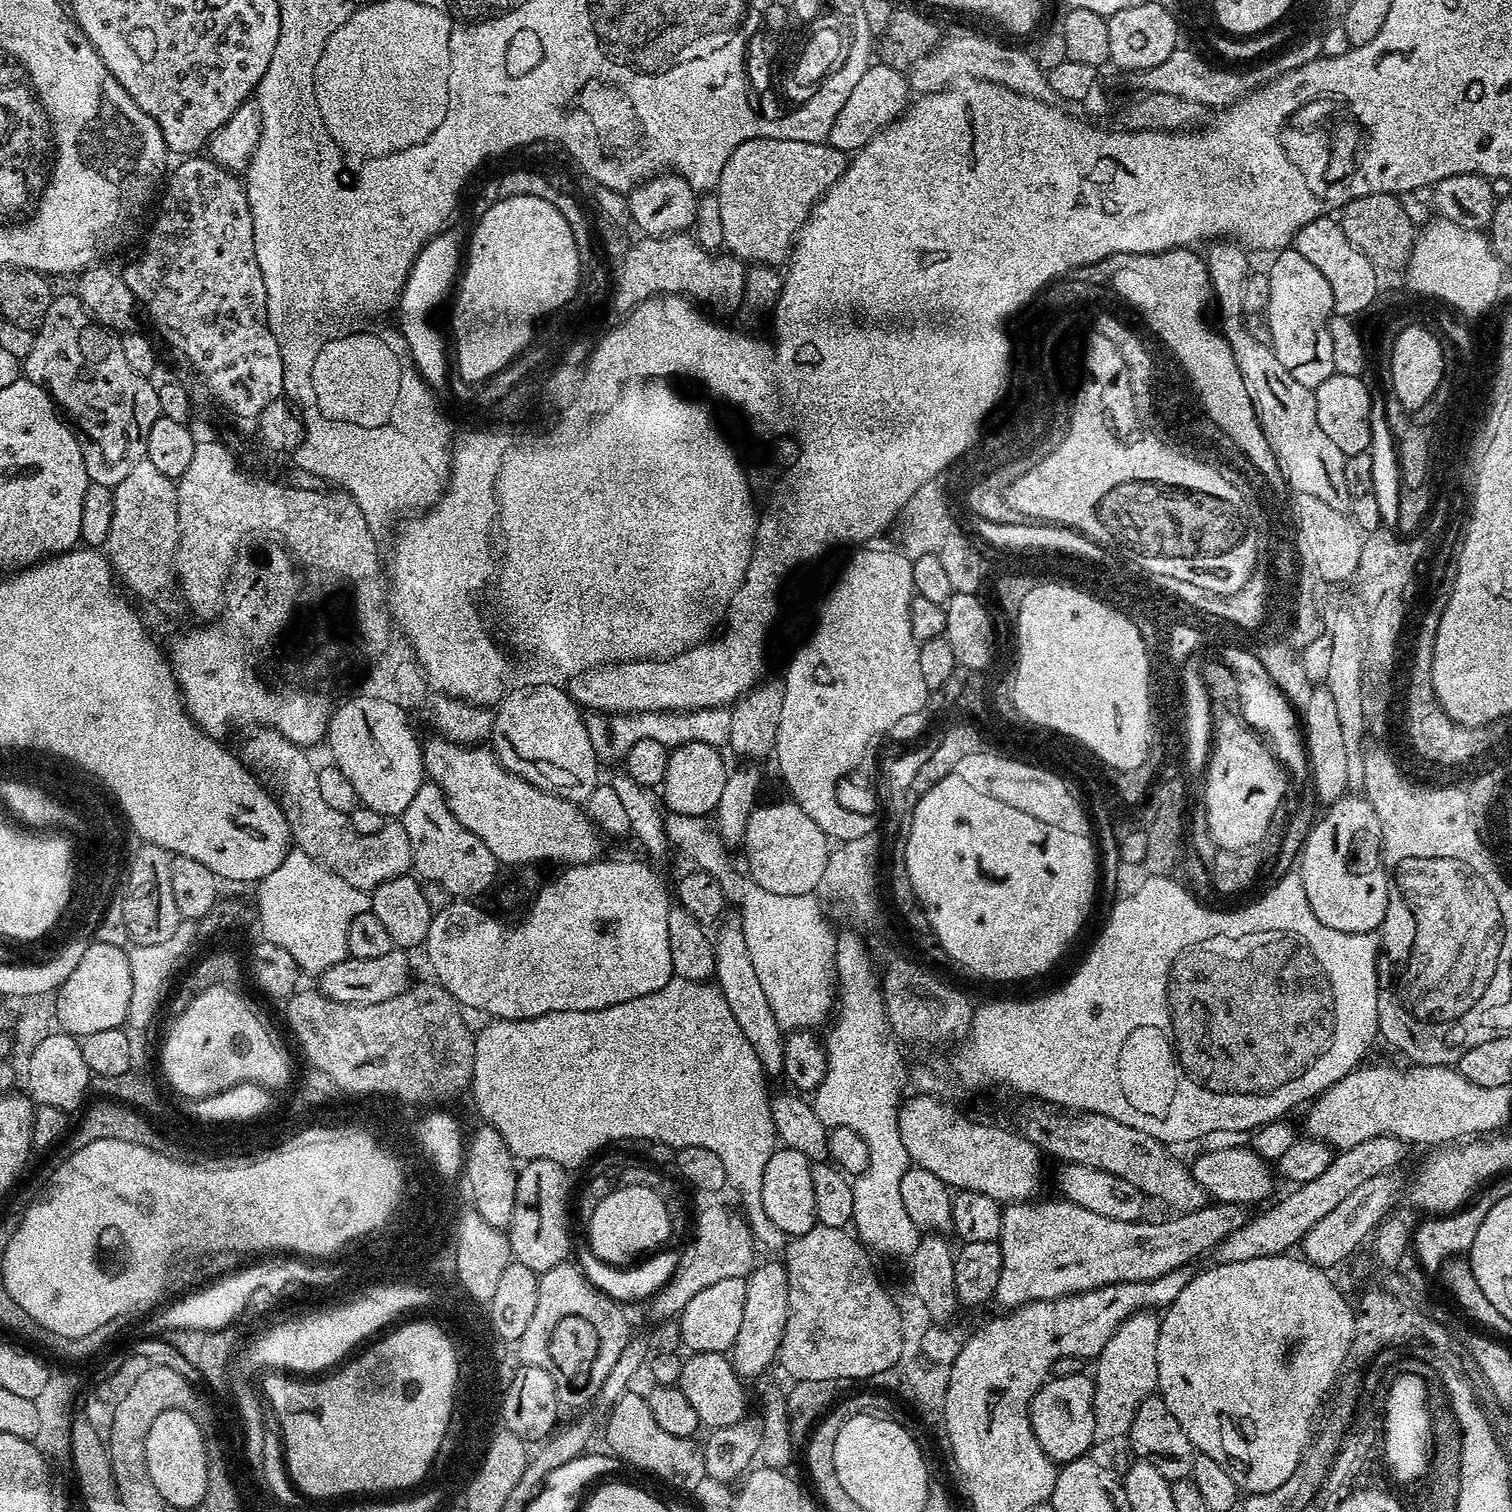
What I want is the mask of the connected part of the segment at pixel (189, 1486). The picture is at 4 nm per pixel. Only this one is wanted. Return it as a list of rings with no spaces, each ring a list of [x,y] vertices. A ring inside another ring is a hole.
[[[178,1409],[158,1415],[146,1436],[146,1463],[150,1476],[166,1504],[177,1510],[195,1509],[206,1494],[208,1455],[205,1439],[206,1434],[200,1429],[200,1424],[190,1418],[190,1414]]]

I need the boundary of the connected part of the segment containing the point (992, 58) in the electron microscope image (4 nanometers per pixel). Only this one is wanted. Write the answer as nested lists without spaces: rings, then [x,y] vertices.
[[[986,34],[982,40],[974,40],[972,37],[952,38],[946,42],[937,43],[935,48],[927,52],[917,62],[909,65],[906,69],[906,79],[908,87],[913,93],[927,94],[938,92],[941,88],[951,85],[959,76],[963,78],[973,78],[978,80],[990,80],[995,84],[1002,84],[1015,92],[1022,93],[1024,96],[1032,96],[1036,100],[1048,100],[1052,96],[1052,91],[1048,85],[1046,73],[1036,65],[1035,58],[1028,60],[1032,52],[1024,48],[1011,48],[1008,44],[999,44],[991,35]]]

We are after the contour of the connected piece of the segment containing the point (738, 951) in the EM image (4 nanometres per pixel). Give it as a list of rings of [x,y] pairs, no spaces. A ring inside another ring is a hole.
[[[733,916],[725,922],[717,925],[716,936],[714,934],[714,939],[711,941],[714,983],[720,989],[722,998],[726,998],[726,1006],[730,1006],[730,1014],[734,1014],[734,1022],[738,1022],[738,1030],[742,1030],[744,1040],[750,1046],[750,1050],[754,1050],[765,1077],[783,1077],[785,1033],[781,1029],[778,1018],[774,1018],[774,1010],[770,1010],[770,998],[766,998],[762,990],[762,982],[758,982],[758,973],[754,970],[754,962],[746,946],[743,921]]]

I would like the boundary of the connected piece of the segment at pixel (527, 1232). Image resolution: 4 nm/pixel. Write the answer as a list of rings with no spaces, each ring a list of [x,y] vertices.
[[[530,1160],[519,1169],[516,1177],[516,1197],[512,1223],[508,1225],[508,1241],[515,1260],[530,1270],[542,1273],[554,1266],[565,1263],[568,1256],[568,1176],[569,1169],[563,1168],[553,1160]]]

